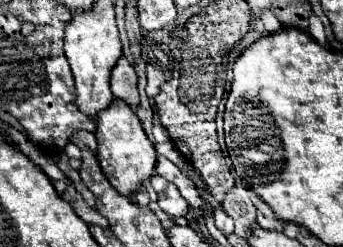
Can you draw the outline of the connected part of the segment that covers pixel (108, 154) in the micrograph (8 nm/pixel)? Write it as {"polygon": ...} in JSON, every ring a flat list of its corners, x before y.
{"polygon":[[116,99,110,107,96,115,94,135,98,141,98,161,104,175,120,195,132,197,156,171,156,149,144,133,140,119,126,103,118,103]]}

